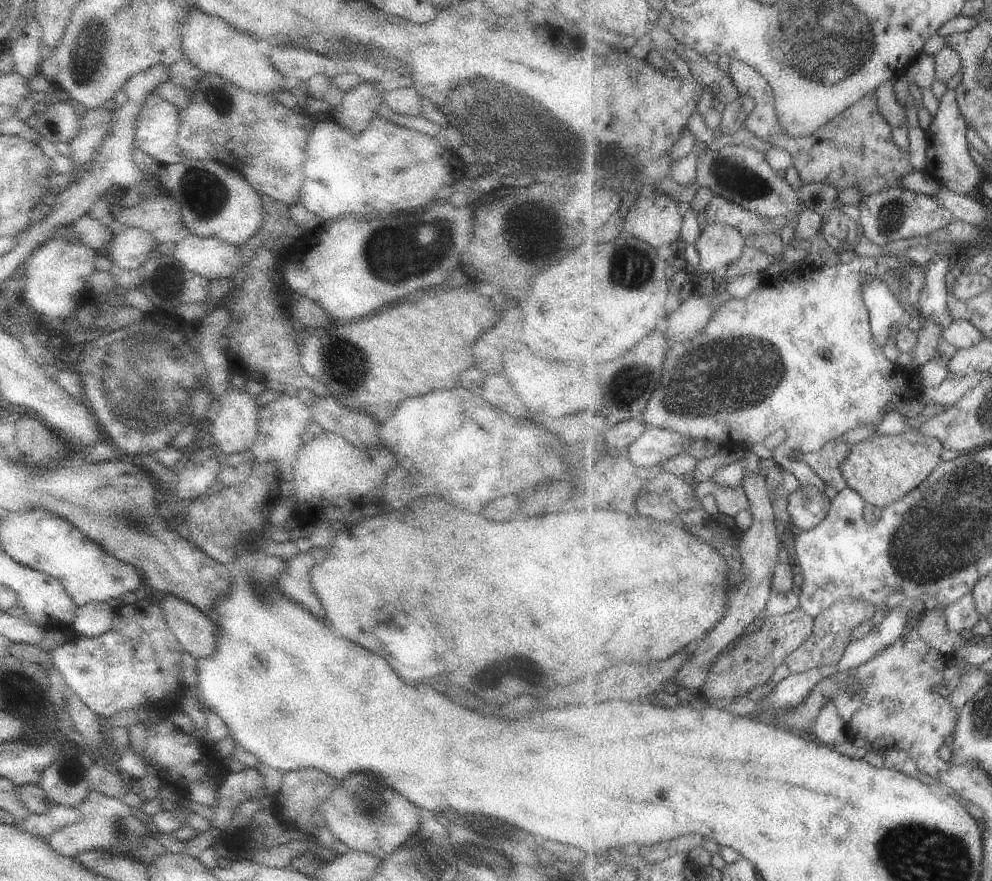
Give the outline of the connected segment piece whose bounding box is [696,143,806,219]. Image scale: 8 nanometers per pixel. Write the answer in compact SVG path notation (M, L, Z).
M728 143L724 148L716 151L710 148L706 154L698 157L696 183L701 187L709 187L715 195L726 196L728 200L744 205L749 211L756 214L767 217L786 217L788 219L800 218L806 208L801 201L799 190L792 188L786 178L778 176L778 172L770 166L764 153L742 144L731 146Z

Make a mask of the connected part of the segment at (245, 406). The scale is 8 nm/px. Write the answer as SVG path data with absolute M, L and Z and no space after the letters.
M229 389L221 398L220 412L210 424L210 432L214 436L214 448L224 451L226 455L235 452L249 455L251 446L259 435L259 418L262 405L258 403L258 395L242 389Z

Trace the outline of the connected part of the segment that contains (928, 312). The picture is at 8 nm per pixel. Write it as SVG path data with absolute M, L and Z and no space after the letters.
M943 255L924 266L927 285L921 294L921 313L938 321L945 328L956 318L949 308L948 273L953 269L954 259Z

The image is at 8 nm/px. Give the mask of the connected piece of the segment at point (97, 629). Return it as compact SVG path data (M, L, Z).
M92 601L78 607L71 628L78 636L97 637L113 629L116 611L102 601Z

